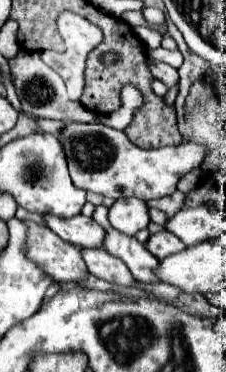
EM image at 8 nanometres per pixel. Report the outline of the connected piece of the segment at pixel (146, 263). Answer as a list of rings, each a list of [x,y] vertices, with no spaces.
[[[97,206],[93,212],[93,218],[107,230],[103,248],[109,254],[123,260],[127,264],[127,268],[131,270],[131,274],[135,276],[135,280],[139,280],[143,284],[159,284],[161,282],[155,276],[155,266],[159,266],[159,260],[135,236],[127,236],[127,234],[117,232],[115,228],[111,228],[105,206]]]

